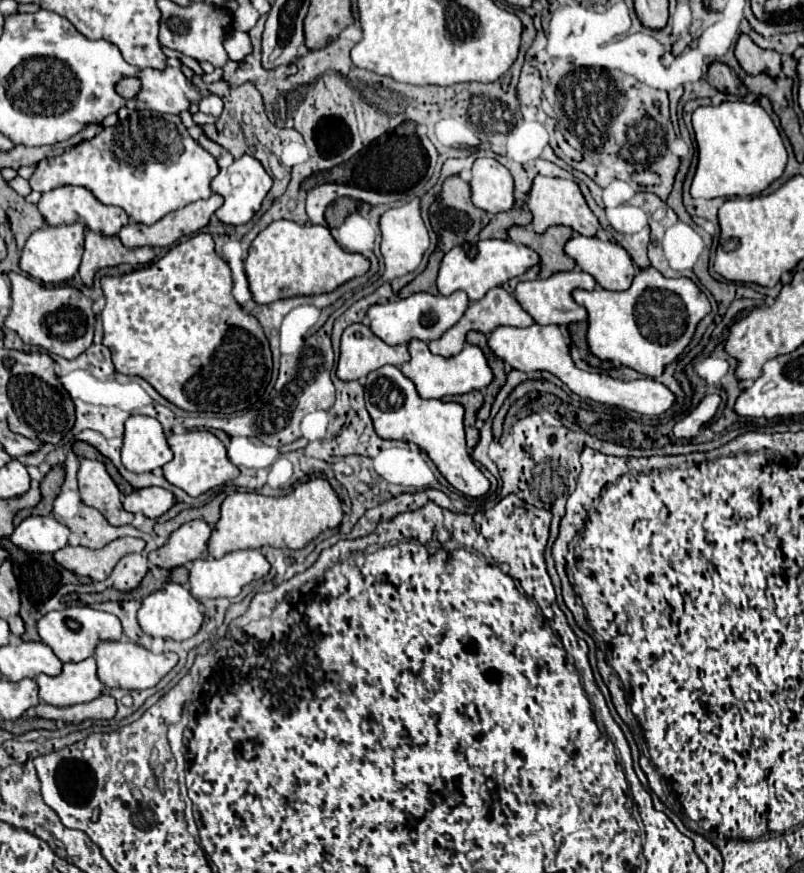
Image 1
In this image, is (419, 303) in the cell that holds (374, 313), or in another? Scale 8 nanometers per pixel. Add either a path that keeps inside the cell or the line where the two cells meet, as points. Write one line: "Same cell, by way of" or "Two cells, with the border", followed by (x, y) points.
Same cell, by way of (391, 322)

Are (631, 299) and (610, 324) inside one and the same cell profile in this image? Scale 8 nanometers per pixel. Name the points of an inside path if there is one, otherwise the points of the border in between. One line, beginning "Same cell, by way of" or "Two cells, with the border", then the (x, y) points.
Same cell, by way of (623, 311)

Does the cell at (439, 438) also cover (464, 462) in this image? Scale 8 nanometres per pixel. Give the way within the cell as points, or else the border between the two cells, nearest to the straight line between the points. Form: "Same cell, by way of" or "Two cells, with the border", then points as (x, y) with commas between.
Same cell, by way of (453, 450)

